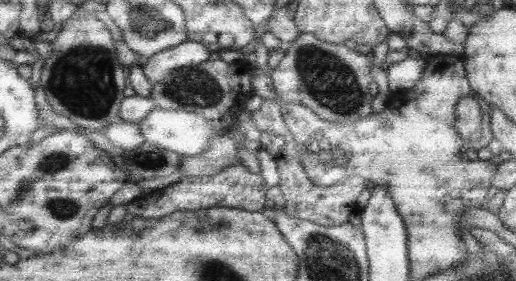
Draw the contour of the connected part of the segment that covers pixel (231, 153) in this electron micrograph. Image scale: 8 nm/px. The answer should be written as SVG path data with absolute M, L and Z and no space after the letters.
M226 134L213 136L207 149L196 156L182 156L179 166L182 176L210 176L228 166L239 164L235 141Z

